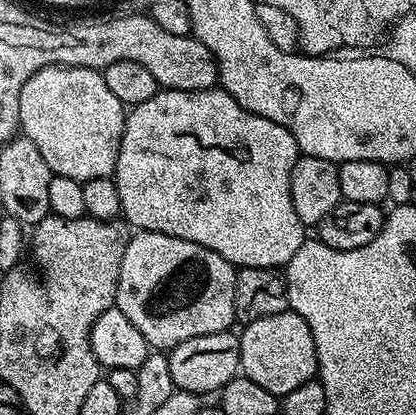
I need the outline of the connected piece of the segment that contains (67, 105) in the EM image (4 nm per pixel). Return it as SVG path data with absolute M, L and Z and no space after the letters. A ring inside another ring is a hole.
M46 66L29 76L25 88L21 88L22 137L37 144L37 152L41 152L52 174L69 176L78 182L114 175L124 117L125 108L109 92L102 73L84 66Z

